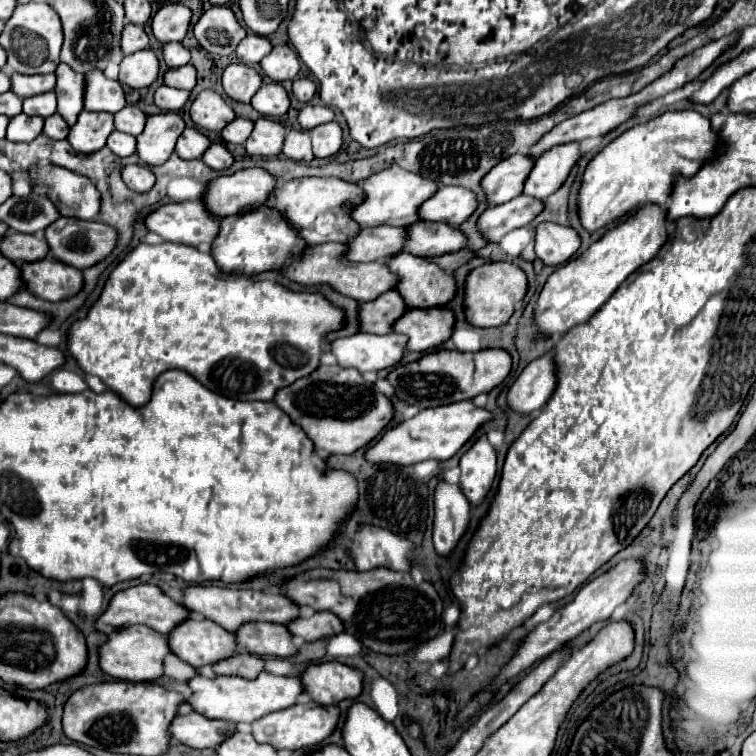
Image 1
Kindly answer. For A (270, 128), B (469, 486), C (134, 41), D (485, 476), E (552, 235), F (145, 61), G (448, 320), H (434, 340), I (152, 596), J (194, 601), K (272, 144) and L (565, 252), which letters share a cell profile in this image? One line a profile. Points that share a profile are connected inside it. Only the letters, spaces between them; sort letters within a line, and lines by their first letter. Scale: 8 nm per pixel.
A K
B D
C
E L
F
G H
I
J

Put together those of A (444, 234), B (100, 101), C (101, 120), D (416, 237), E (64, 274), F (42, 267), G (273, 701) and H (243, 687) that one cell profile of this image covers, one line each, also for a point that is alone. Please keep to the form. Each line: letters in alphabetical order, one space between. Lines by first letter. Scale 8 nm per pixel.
A D
B
C
E F
G H

